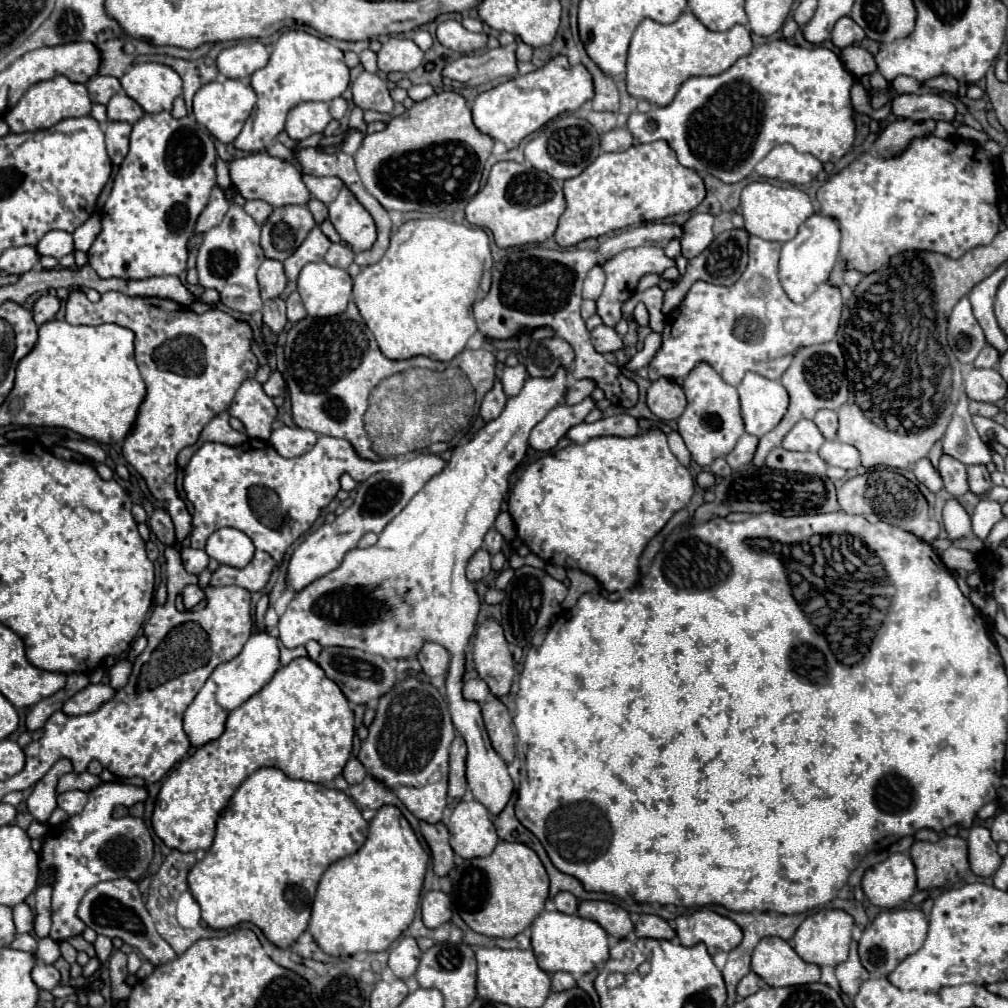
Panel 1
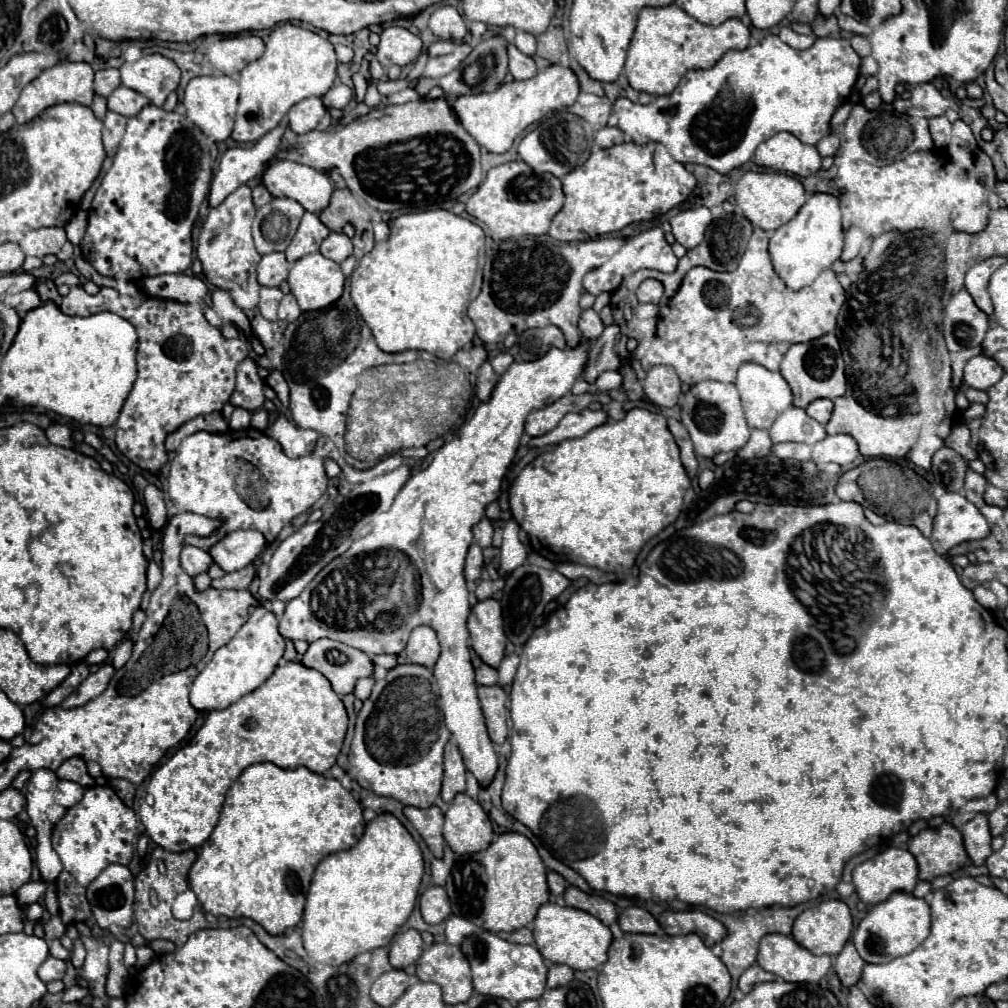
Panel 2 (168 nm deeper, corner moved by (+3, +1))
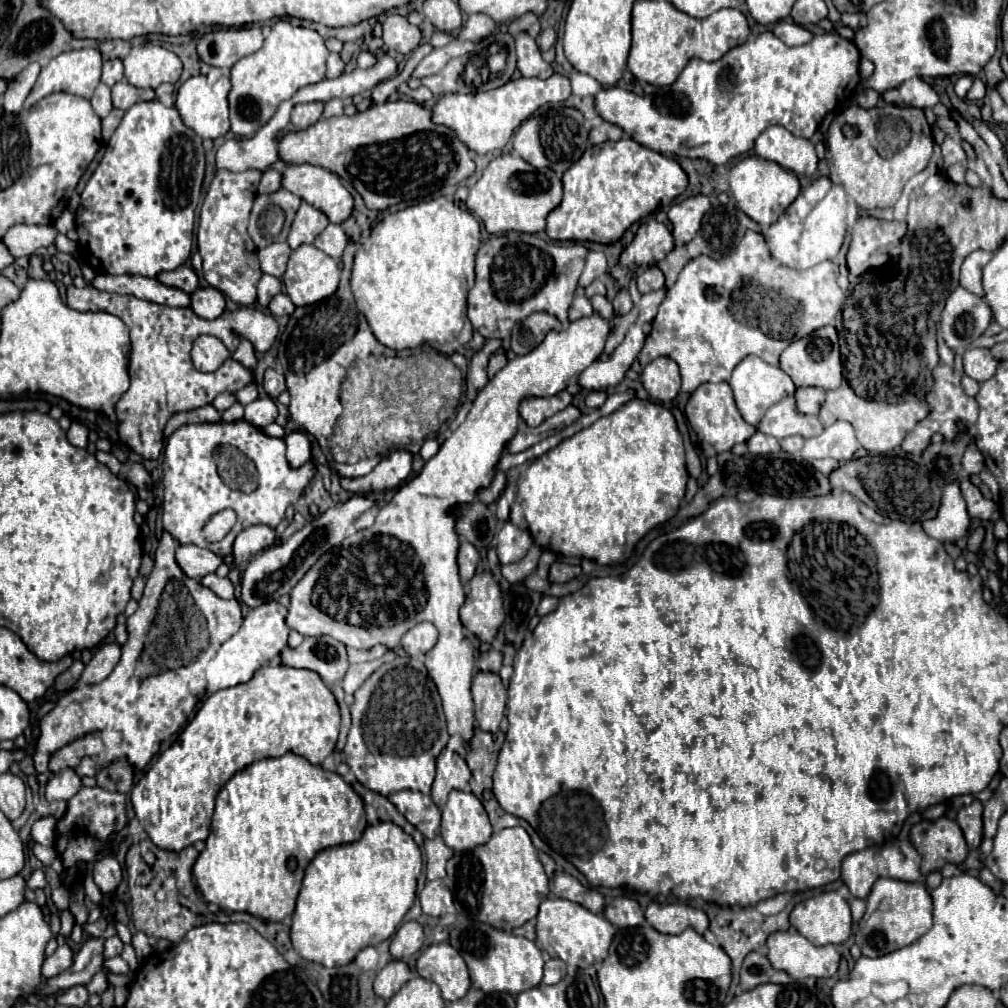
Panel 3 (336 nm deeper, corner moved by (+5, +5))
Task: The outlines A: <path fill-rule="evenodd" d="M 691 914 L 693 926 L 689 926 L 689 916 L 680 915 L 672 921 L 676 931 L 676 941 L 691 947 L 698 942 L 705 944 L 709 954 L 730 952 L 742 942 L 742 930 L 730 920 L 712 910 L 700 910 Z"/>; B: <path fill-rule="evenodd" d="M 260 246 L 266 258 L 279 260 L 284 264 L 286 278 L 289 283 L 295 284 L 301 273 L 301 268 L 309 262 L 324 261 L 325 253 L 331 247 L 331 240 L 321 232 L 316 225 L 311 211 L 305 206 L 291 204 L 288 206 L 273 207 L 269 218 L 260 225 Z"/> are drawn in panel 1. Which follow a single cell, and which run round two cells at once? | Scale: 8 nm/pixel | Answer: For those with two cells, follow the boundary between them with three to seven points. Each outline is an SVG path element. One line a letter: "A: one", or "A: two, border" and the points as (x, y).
A: one
B: two, border (316, 225), (300, 244), (282, 263)

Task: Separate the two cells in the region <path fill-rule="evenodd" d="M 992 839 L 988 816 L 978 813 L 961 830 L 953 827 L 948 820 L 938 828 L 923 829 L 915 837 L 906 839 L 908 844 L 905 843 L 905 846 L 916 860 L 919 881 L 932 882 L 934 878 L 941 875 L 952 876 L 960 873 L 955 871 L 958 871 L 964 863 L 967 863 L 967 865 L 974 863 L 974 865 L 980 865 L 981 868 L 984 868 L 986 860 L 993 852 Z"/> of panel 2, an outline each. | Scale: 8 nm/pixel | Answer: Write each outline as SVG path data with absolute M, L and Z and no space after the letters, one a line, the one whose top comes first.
M975 814L971 821L961 829L963 844L969 857L970 865L980 865L984 868L992 850L991 825L987 815Z
M949 820L938 828L923 829L915 837L906 840L908 841L908 844L905 843L907 851L912 853L917 863L919 881L932 882L934 878L941 875L956 875L960 872L955 871L958 871L964 863L967 865L970 863L964 848L961 830L953 827Z

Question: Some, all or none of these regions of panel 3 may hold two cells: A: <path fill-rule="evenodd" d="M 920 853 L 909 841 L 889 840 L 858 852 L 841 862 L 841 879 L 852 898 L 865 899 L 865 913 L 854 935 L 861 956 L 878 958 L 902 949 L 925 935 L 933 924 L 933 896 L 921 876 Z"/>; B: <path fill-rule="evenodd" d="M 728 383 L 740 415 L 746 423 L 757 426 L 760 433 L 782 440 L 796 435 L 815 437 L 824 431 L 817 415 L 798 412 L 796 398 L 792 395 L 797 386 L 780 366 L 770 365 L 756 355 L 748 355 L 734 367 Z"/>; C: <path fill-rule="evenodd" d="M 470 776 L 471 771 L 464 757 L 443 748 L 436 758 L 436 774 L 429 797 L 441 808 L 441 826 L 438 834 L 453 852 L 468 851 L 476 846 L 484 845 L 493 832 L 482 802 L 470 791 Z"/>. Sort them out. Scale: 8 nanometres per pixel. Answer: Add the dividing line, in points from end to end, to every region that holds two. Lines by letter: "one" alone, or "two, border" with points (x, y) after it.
A: two, border (922, 879), (908, 881), (880, 876), (871, 885), (865, 899)
B: two, border (791, 395), (787, 395), (772, 404), (760, 417), (757, 426)
C: two, border (469, 791), (453, 789), (440, 807)

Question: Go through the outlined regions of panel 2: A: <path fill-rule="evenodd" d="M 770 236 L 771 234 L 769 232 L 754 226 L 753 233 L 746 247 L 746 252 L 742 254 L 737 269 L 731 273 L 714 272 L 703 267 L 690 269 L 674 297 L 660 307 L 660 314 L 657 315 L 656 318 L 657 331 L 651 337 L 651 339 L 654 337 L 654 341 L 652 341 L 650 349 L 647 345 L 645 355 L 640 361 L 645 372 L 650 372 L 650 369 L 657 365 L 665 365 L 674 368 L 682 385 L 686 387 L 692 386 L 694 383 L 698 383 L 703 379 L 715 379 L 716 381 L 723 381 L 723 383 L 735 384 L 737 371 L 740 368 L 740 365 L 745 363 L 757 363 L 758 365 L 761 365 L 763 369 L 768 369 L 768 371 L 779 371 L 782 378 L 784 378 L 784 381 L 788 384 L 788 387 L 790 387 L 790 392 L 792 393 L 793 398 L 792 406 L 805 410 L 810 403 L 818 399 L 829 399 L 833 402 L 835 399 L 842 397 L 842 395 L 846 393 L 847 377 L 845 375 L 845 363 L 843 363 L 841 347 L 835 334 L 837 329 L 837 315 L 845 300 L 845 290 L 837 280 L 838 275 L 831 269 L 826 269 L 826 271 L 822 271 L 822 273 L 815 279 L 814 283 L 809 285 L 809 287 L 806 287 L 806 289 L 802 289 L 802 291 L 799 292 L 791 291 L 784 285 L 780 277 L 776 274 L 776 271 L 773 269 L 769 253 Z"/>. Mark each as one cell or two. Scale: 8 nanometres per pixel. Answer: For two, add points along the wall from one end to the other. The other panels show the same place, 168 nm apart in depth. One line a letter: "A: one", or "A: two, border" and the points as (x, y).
A: two, border (834, 334), (822, 334), (805, 342), (795, 342), (784, 353), (778, 365), (779, 370)

